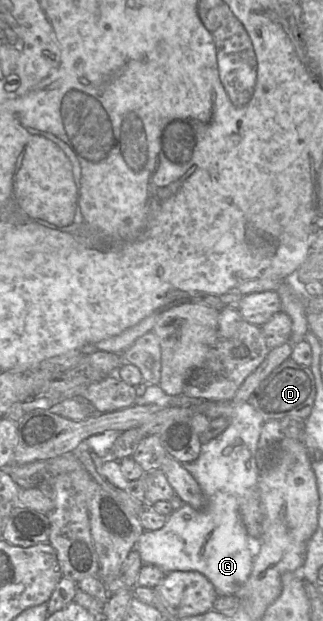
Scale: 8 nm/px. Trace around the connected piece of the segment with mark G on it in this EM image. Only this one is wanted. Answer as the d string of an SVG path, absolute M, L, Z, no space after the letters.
M204 401L202 414L210 420L219 417L227 417L230 420L227 429L216 438L202 444L200 454L195 461L181 463L200 485L207 498L207 506L203 510L196 510L185 504L178 511L173 511L161 529L144 531L134 549L139 552L144 565L155 565L165 573L197 571L213 584L218 597L231 596L235 595L248 580L252 571L253 560L258 554L259 540L248 535L239 509L242 498L258 484L259 467L256 461L256 452L265 421L249 402Z

